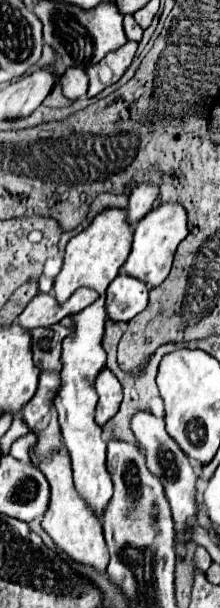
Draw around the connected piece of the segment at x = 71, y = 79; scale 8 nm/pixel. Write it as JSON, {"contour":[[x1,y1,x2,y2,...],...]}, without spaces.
{"contour":[[66,68,64,76,60,78,60,86,62,94,74,102,88,92,88,76,80,68]]}

